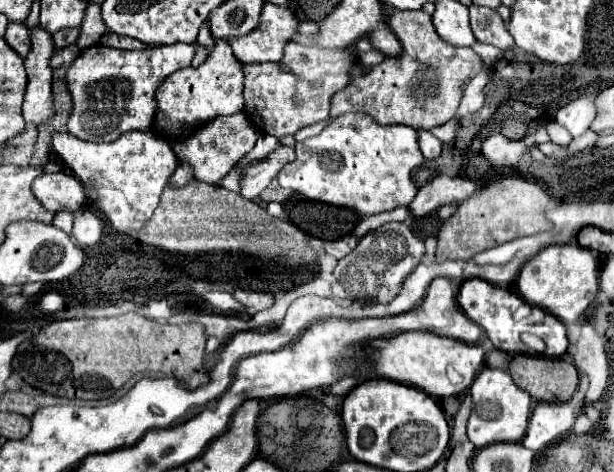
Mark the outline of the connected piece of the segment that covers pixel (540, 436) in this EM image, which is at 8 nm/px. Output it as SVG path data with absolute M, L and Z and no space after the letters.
M539 403L529 419L523 445L539 451L547 443L561 439L575 423L575 409L571 403Z

